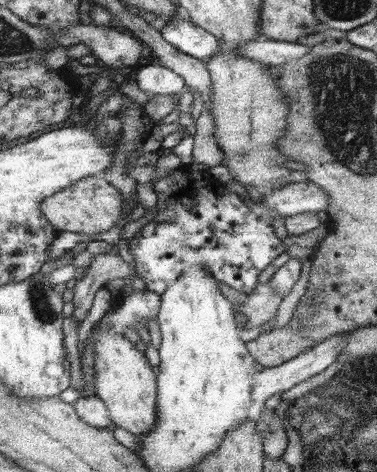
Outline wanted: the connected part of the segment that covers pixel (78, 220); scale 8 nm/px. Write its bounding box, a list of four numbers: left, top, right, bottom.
[40,175,122,236]

